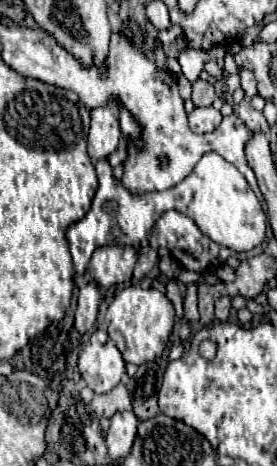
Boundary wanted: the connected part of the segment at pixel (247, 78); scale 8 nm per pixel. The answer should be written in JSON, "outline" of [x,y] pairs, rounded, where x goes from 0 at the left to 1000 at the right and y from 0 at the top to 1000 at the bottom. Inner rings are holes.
{"outline":[[[866,150],[866,167],[874,167],[874,193],[888,197],[895,210],[924,206],[931,202],[924,172],[917,172],[917,159],[903,150]]]}

